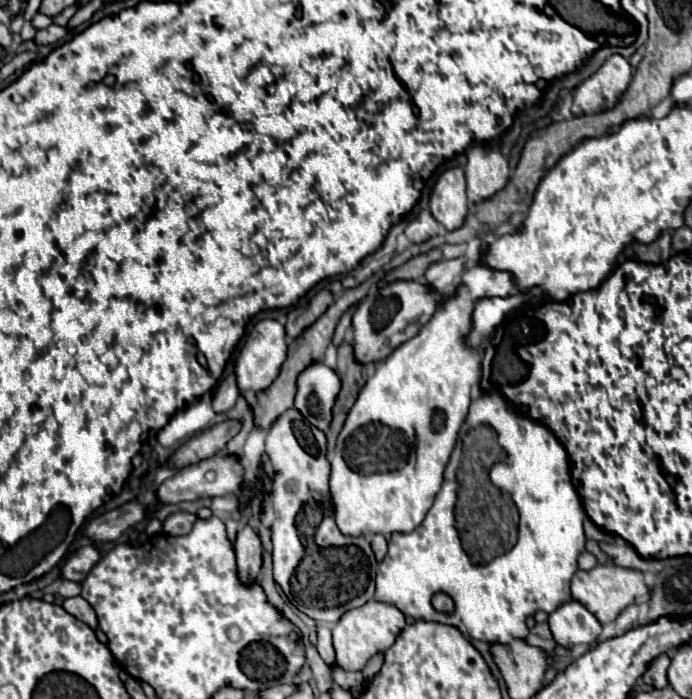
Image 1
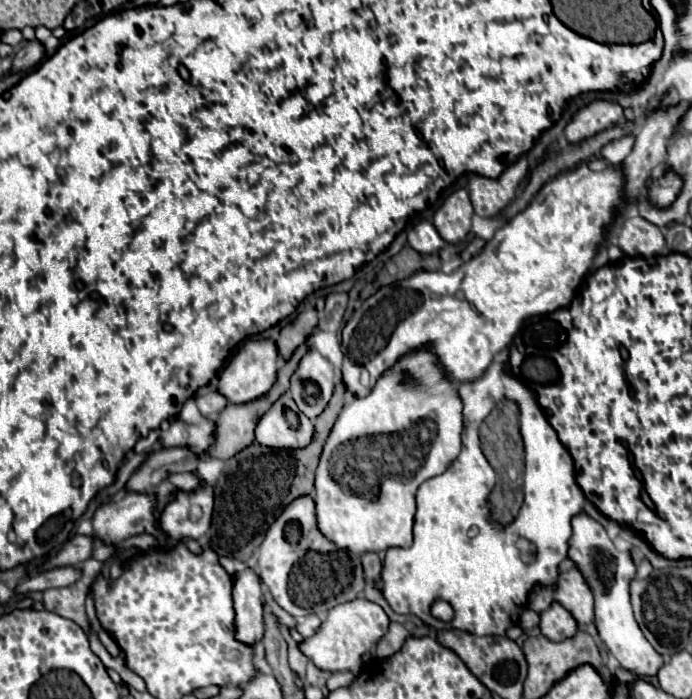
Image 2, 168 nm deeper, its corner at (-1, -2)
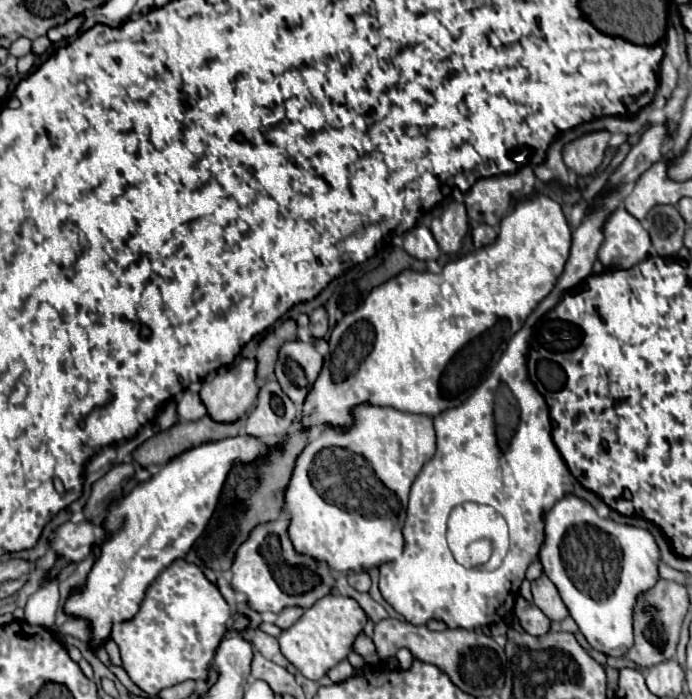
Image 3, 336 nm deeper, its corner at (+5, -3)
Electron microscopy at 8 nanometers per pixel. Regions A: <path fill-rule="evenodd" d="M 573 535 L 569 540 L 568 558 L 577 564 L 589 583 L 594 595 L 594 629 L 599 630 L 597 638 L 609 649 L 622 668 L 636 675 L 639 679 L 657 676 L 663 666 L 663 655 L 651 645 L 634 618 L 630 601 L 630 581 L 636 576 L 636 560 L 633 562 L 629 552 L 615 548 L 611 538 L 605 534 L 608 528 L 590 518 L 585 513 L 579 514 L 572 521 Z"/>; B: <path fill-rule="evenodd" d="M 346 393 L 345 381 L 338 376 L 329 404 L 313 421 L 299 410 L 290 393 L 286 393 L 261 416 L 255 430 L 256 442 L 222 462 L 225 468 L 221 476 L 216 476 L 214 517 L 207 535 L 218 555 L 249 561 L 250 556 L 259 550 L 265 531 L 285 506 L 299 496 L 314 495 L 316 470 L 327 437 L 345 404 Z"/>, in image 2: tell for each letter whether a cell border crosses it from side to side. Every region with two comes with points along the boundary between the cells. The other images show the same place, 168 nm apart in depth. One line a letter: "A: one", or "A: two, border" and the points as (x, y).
A: one
B: two, border (312, 421), (312, 440), (304, 448), (282, 449), (256, 442)

